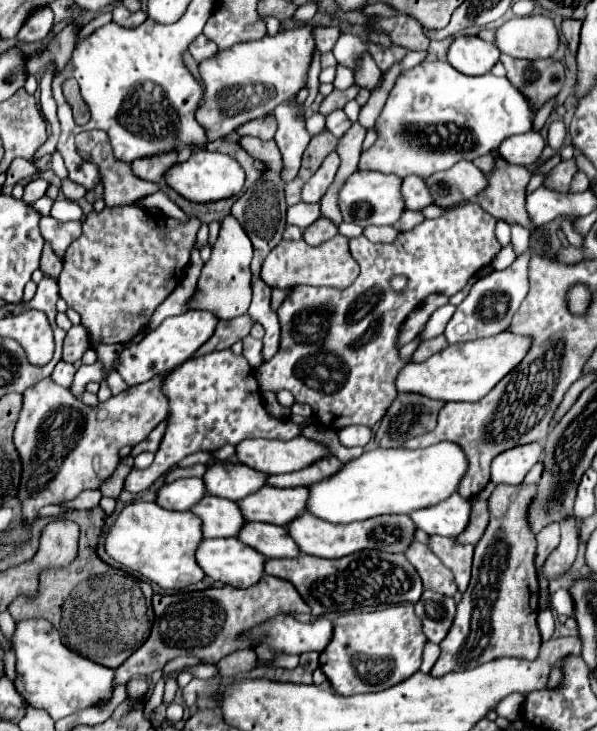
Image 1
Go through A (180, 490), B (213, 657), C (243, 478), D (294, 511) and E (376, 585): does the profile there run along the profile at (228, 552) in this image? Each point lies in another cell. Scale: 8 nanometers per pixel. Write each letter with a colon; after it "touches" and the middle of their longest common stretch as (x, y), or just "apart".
A: apart
B: touches (245, 587)
C: apart
D: apart
E: touches (264, 565)

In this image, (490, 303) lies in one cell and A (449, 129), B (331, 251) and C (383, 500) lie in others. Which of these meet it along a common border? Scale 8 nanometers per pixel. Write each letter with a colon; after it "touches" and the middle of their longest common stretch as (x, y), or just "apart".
A: apart
B: apart
C: apart

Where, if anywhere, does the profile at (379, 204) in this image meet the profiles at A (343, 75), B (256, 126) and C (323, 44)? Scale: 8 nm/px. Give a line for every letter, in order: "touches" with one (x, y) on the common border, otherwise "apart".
A: apart
B: apart
C: apart

